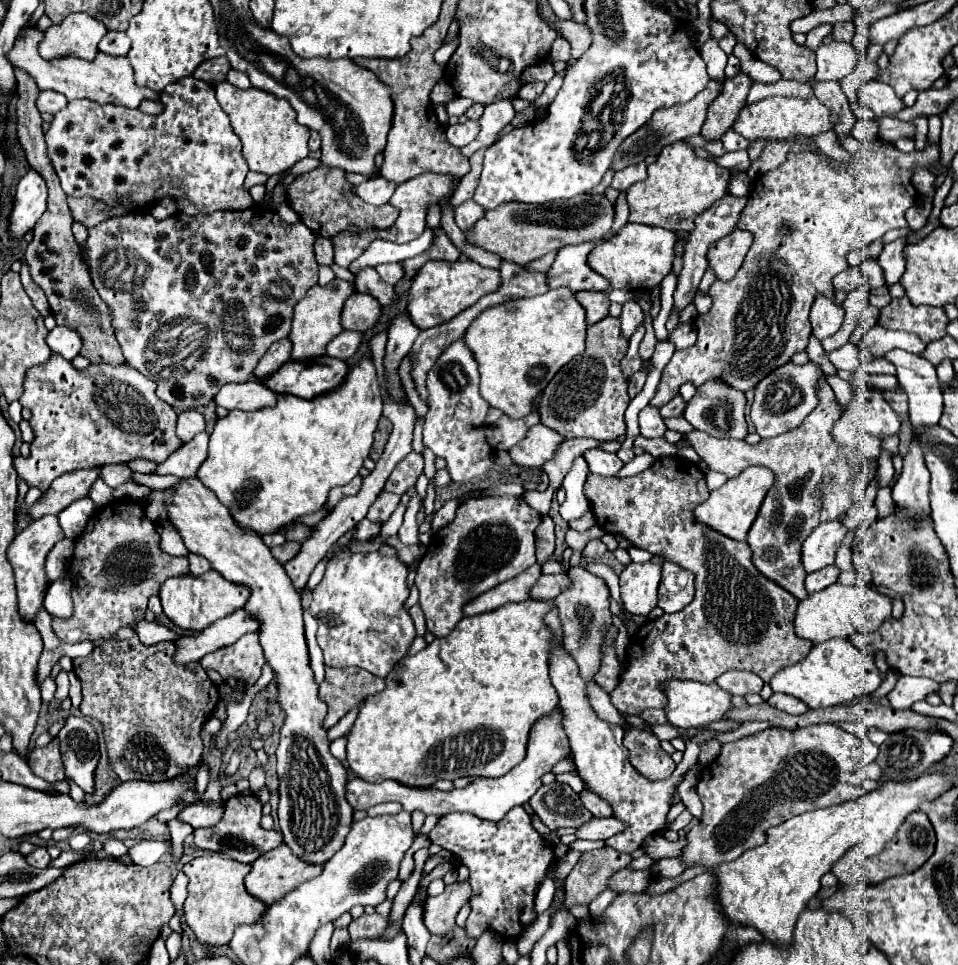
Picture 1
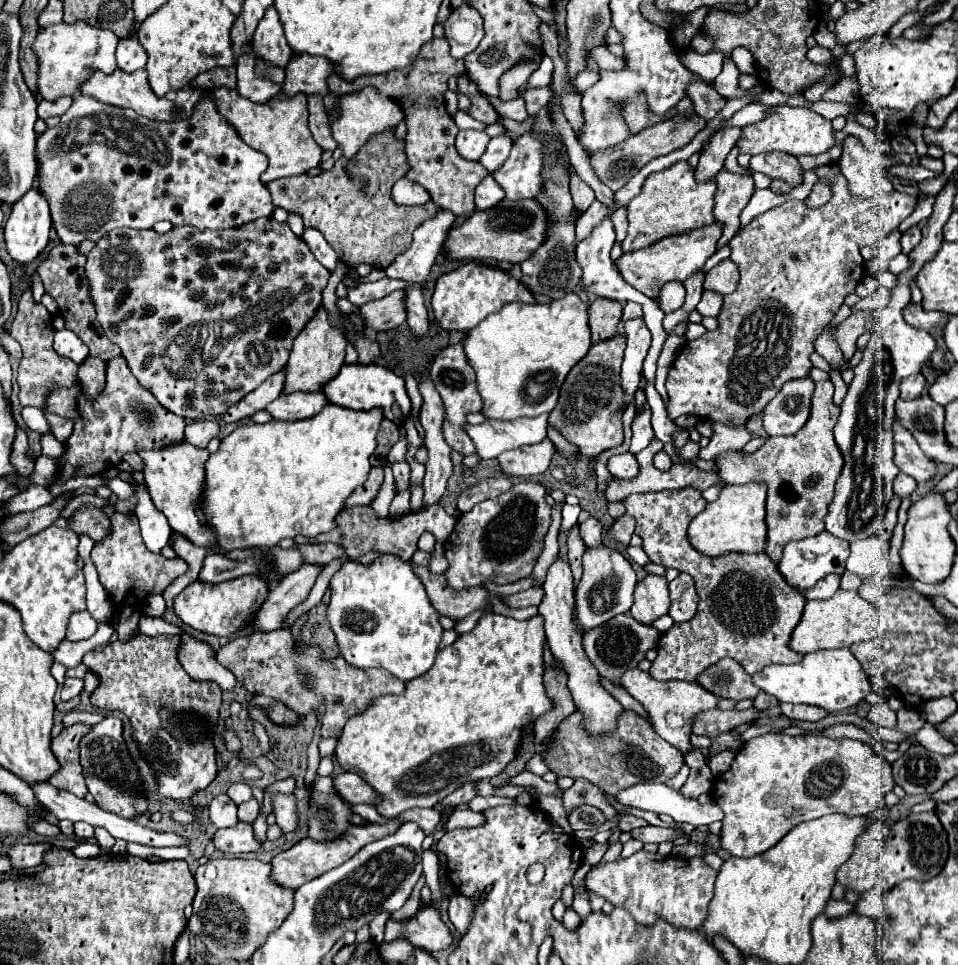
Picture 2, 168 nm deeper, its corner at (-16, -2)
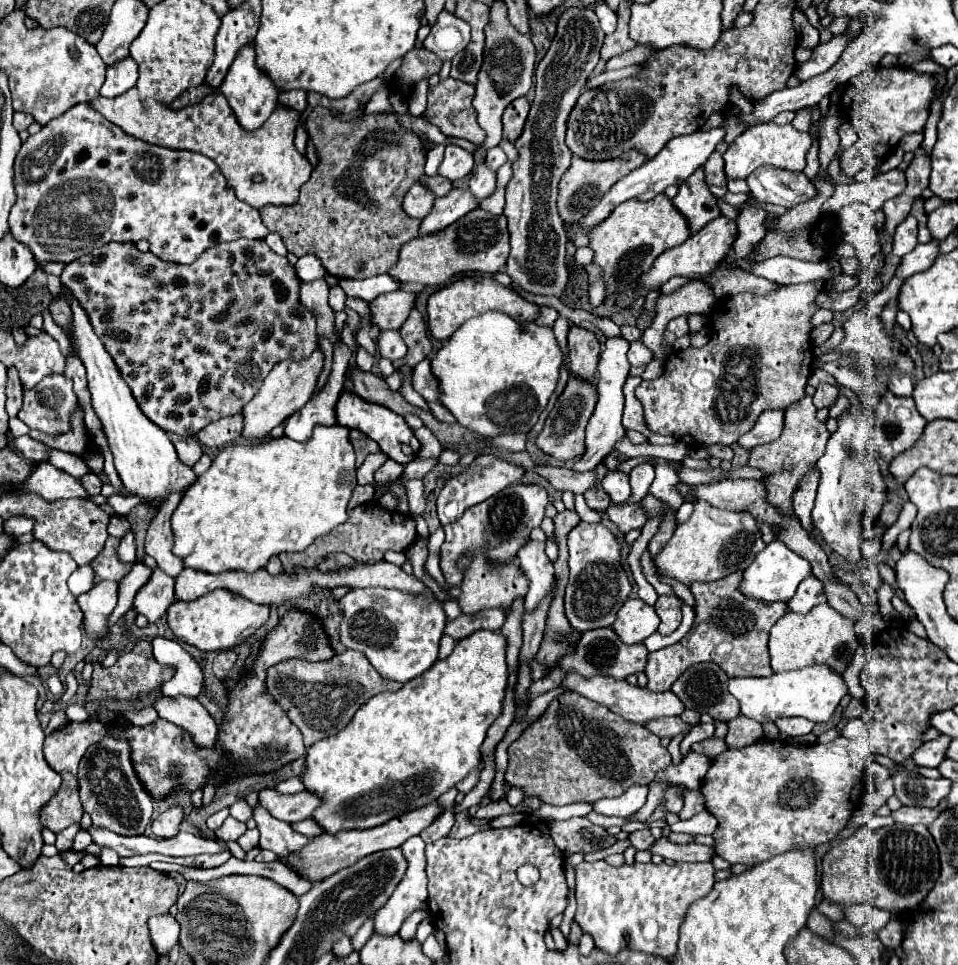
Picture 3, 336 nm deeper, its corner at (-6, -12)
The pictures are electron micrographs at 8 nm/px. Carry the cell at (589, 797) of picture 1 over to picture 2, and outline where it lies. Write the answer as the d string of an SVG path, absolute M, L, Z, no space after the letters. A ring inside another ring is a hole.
M632 814L622 816L622 820L620 820L620 824L618 824L620 832L630 832L630 830L634 830L634 828L642 828L642 826L648 826L648 822L642 820L642 818L636 818L636 816L632 816Z

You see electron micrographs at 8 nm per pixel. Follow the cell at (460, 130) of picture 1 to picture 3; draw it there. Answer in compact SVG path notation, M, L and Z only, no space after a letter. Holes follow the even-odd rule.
M448 144L446 152L444 152L444 160L438 168L438 174L442 174L444 178L456 182L456 180L464 178L472 170L472 166L474 166L474 156L470 152L466 152L460 146Z

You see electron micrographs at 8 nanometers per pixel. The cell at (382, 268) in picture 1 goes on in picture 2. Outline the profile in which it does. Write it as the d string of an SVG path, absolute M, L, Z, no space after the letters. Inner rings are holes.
M438 210L436 216L422 222L412 234L412 246L384 270L386 276L404 280L408 284L424 282L436 256L442 250L442 242L454 220L456 214L452 214L450 210Z

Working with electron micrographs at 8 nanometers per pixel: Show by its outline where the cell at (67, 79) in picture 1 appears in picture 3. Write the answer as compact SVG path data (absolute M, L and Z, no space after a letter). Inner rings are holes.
M130 88L122 96L114 98L98 96L90 102L90 106L130 136L136 136L152 144L202 152L210 156L224 172L228 184L236 190L236 196L254 208L262 208L266 204L294 204L298 200L300 186L312 174L310 160L302 156L294 146L294 132L300 114L282 104L278 104L272 116L254 132L238 124L232 108L218 90L206 96L202 102L190 104L182 110L172 110L170 106L160 104L156 114L142 108L136 88ZM256 176L260 176L262 180L256 182Z

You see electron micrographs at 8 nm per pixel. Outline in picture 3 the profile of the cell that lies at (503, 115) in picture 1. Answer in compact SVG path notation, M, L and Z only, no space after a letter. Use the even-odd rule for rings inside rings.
M496 146L496 148L490 148L490 150L488 150L488 154L486 154L486 162L484 162L484 164L486 164L490 170L496 172L504 162L506 162L506 154L502 152L500 146Z

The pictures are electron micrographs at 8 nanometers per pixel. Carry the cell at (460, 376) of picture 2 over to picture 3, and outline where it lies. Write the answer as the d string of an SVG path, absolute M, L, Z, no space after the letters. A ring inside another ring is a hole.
M430 358L422 360L416 368L414 368L414 390L426 400L426 402L436 402L438 400L438 380L434 376L434 372L430 372Z

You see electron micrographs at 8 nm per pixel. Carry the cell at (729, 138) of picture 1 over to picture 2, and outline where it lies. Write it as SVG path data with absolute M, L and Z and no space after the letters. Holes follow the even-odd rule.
M768 152L768 154L758 154L756 158L750 160L752 172L766 174L774 180L784 180L790 186L800 186L804 182L800 162L790 156L790 154L780 154L780 152Z

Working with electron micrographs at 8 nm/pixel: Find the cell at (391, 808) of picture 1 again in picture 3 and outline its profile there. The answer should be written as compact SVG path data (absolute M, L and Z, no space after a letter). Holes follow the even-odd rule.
M478 630L458 640L448 658L436 660L428 672L406 682L398 692L372 696L366 704L362 704L362 708L358 708L346 728L308 748L308 770L302 782L308 790L324 798L324 804L312 814L324 832L334 834L344 828L374 828L400 814L418 810L436 802L440 794L454 788L480 766L480 746L488 728L502 714L508 688L506 646L506 636L490 630Z

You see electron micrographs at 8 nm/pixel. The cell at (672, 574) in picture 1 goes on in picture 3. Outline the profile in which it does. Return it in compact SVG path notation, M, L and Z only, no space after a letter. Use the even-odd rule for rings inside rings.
M660 596L658 602L654 604L654 608L656 608L656 614L660 616L658 632L662 636L670 636L682 622L680 600L676 596Z

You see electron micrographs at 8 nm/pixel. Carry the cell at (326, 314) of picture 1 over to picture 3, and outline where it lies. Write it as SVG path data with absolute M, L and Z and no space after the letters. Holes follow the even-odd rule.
M320 348L308 356L308 360L282 360L278 362L270 374L266 376L260 392L242 408L244 414L244 438L264 438L270 434L272 428L282 424L290 414L294 414L298 408L302 408L314 394L318 376L324 368L324 354Z

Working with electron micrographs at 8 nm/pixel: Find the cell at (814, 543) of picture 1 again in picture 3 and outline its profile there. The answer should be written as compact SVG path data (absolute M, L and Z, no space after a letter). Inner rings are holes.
M772 542L768 544L756 558L754 562L744 570L744 580L740 584L740 590L748 596L748 598L760 598L764 602L788 602L798 584L808 578L812 574L810 562L802 556L798 556L796 552L790 552L790 548L786 548L786 544L782 542Z

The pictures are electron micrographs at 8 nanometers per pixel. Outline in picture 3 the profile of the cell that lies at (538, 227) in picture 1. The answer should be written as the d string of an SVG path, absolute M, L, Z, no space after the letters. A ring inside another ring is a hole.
M476 208L462 216L458 222L450 224L446 230L430 234L426 238L414 238L406 242L400 250L398 264L388 272L402 284L446 284L454 274L460 272L486 272L494 274L504 268L510 254L510 236L506 216L490 214L488 210Z

